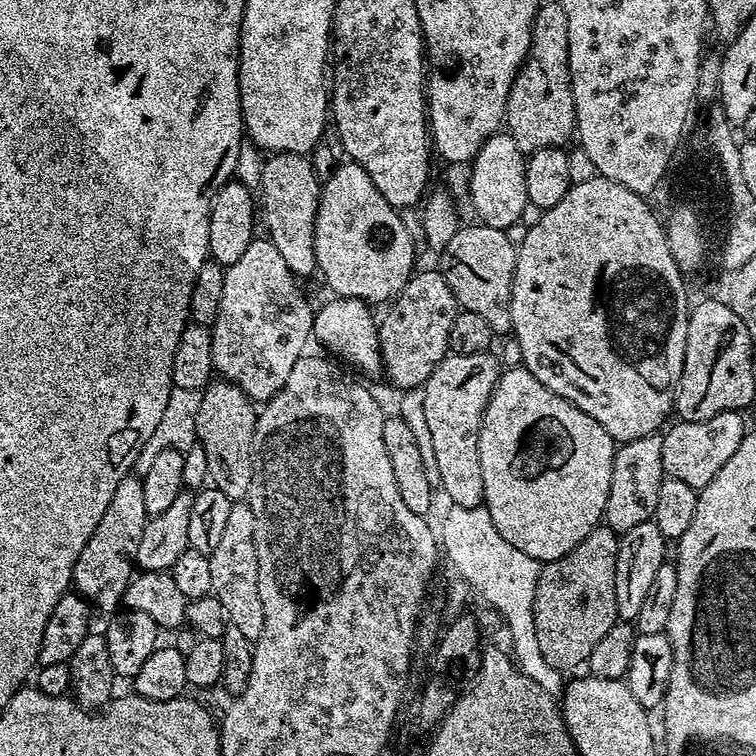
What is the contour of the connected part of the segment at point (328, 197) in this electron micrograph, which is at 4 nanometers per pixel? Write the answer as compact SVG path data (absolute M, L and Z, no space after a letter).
M337 163L335 171L326 177L320 190L318 214L314 222L316 266L319 275L324 275L332 294L358 298L370 306L384 306L396 299L408 279L414 275L418 244L404 225L404 216L383 197L371 181L370 174L356 163L345 163Z

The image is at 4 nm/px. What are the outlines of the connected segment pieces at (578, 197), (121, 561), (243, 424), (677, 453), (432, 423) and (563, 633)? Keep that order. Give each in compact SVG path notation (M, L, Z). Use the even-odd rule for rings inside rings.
M595 176L586 182L573 184L572 188L552 208L543 209L536 221L531 221L524 240L519 241L516 250L516 269L512 283L512 332L522 346L523 367L528 369L542 386L554 390L562 398L566 398L578 410L590 414L610 438L625 444L638 438L655 436L665 427L664 419L674 412L676 387L682 374L684 355L686 354L686 330L688 329L688 292L684 289L685 273L681 272L678 262L674 262L674 254L670 254L670 242L665 225L652 213L649 201L645 197L634 194L634 190L626 190L618 182L605 176Z
M129 474L118 482L114 495L110 498L110 506L106 506L106 514L102 514L102 522L90 534L90 542L82 546L82 554L78 554L78 562L74 562L72 588L79 592L93 609L112 614L121 607L123 594L130 583L136 568L138 542L142 542L142 530L146 530L148 515L142 495L144 481L135 474Z
M216 378L201 391L196 438L209 462L208 480L233 502L245 499L252 485L252 443L258 415L257 405L236 384Z
M719 412L714 414L714 418L706 418L702 422L676 422L672 429L669 427L663 433L662 466L665 473L673 480L686 482L686 486L691 488L705 488L710 478L714 478L714 474L718 474L718 470L722 470L722 466L730 462L734 450L742 446L746 431L744 418L738 412Z
M491 351L465 356L449 354L422 385L425 390L426 425L430 429L441 479L439 487L458 507L478 508L484 502L478 438L484 411L500 380L501 371L500 361Z
M597 526L562 558L549 560L538 574L534 593L534 629L539 649L557 671L568 674L571 668L583 665L594 646L618 622L614 602L614 570L618 562L620 536L613 528Z

